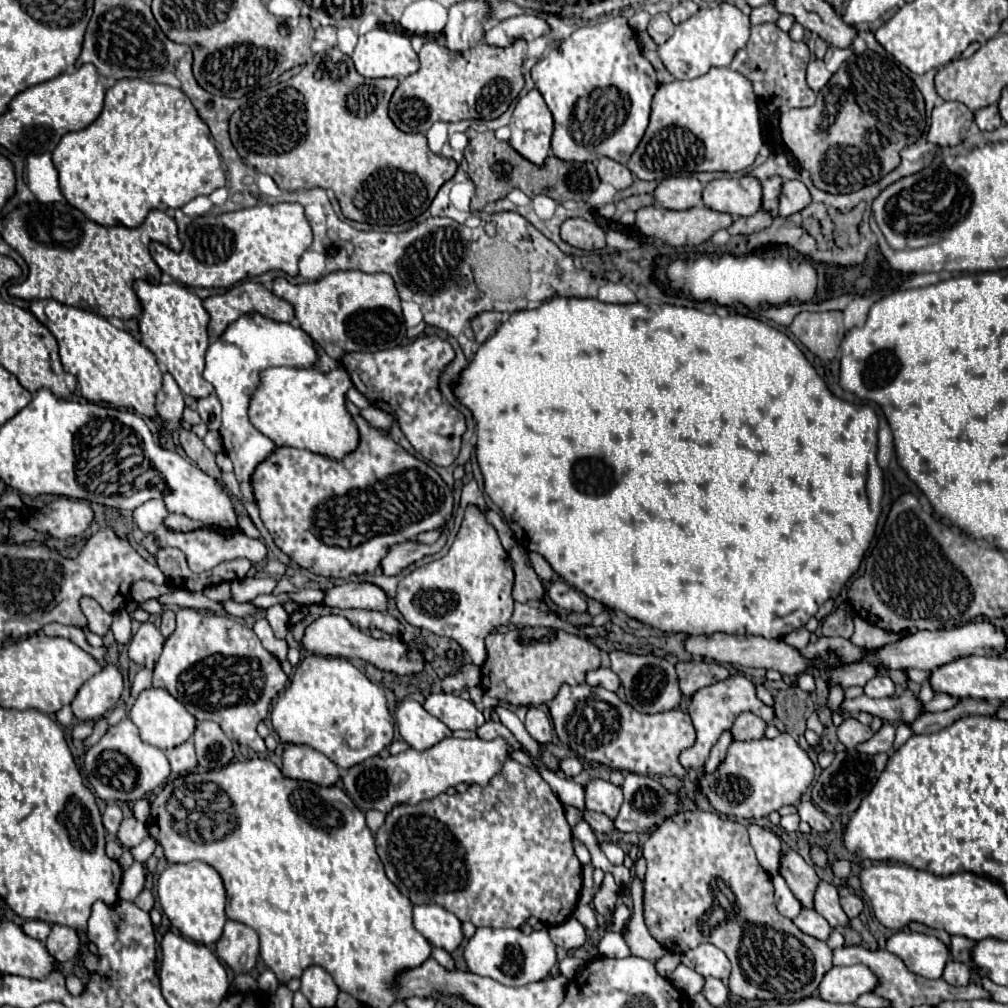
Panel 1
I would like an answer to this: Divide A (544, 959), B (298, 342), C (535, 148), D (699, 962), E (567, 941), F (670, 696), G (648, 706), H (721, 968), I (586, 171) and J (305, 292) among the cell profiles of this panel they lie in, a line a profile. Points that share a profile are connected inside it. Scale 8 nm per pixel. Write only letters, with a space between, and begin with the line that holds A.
A
B
C
D H
E
F G
I
J

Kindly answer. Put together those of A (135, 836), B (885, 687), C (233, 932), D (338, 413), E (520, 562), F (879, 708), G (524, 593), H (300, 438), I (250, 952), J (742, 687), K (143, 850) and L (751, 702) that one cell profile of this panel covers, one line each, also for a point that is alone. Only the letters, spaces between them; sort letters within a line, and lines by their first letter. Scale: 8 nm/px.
A
B
C I
D H
E G
F
J L
K

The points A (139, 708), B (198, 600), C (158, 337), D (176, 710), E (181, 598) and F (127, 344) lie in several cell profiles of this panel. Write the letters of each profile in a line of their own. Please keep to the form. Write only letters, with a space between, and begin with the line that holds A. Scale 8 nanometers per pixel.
A D
B E
C
F

